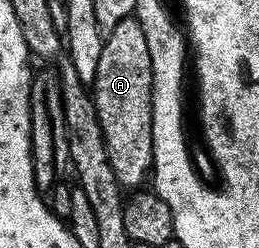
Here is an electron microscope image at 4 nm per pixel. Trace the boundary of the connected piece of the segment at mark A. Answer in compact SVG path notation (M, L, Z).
M138 16L121 18L113 30L103 37L101 58L98 59L96 78L93 83L93 99L97 118L101 124L101 134L105 138L105 146L109 154L109 166L113 166L113 174L124 189L135 190L143 179L153 172L155 155L153 154L153 118L157 114L155 93L153 91L153 66L149 58L149 44L145 42L145 30Z

